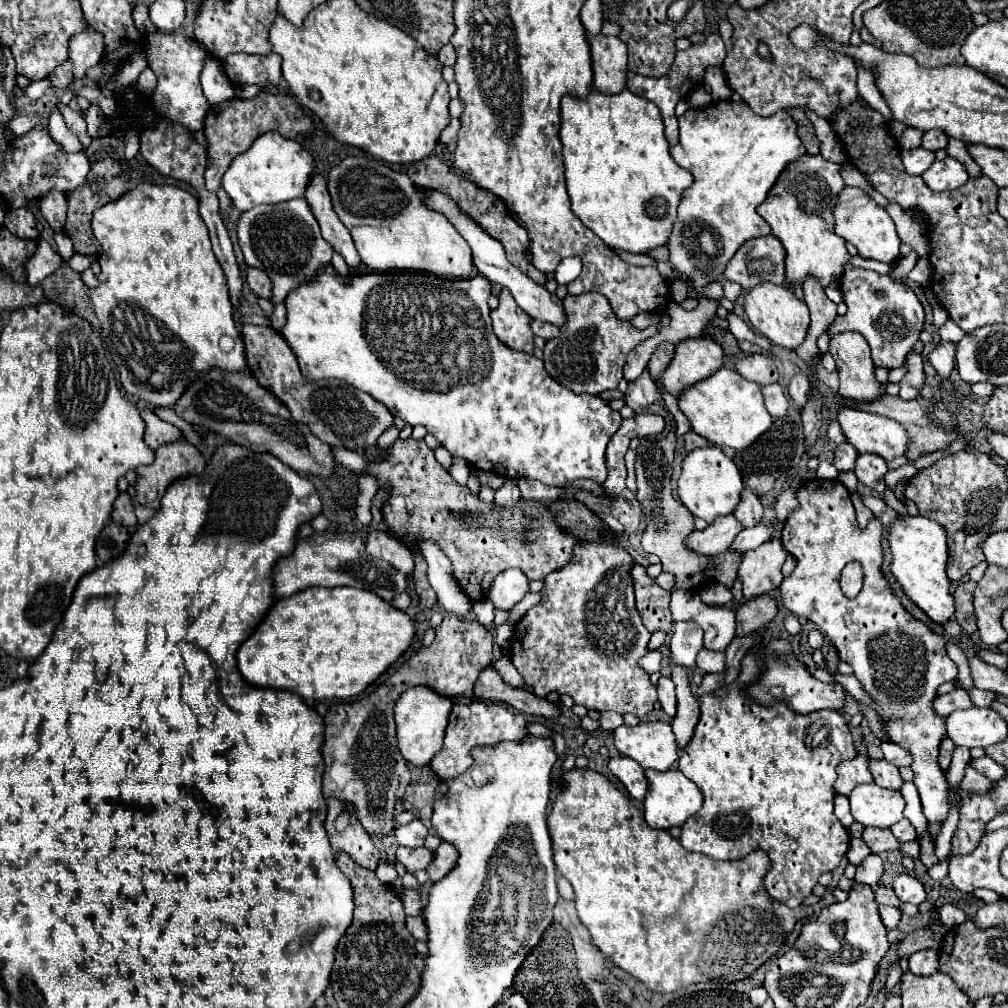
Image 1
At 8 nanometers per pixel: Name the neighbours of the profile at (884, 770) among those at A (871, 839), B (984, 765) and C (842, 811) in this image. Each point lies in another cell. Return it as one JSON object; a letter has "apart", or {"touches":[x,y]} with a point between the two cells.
{"A":"apart","B":"apart","C":"apart"}

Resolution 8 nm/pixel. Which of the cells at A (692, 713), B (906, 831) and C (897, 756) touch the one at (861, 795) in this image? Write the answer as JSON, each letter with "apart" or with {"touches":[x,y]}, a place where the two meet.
{"A":"apart","B":{"touches":[896,822]},"C":"apart"}

